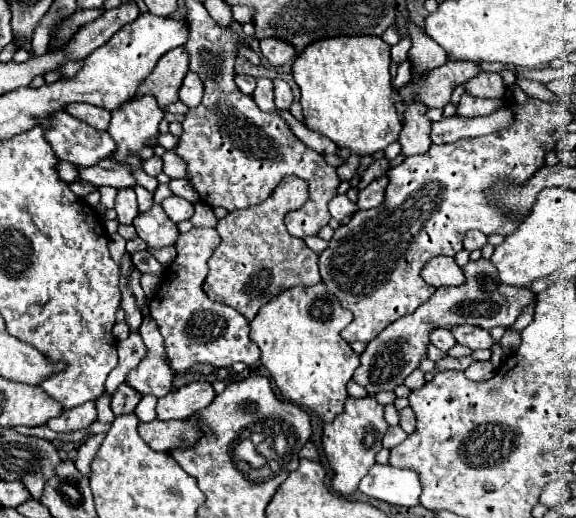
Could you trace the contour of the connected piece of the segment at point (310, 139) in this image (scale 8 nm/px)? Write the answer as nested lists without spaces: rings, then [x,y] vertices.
[[[282,112],[282,116],[286,116],[290,128],[294,128],[296,136],[298,136],[306,146],[314,148],[314,150],[320,152],[320,154],[336,154],[336,144],[334,144],[330,138],[326,138],[326,136],[322,136],[322,134],[310,130],[310,128],[306,128],[306,126],[300,124],[300,122],[290,120],[290,112]]]

